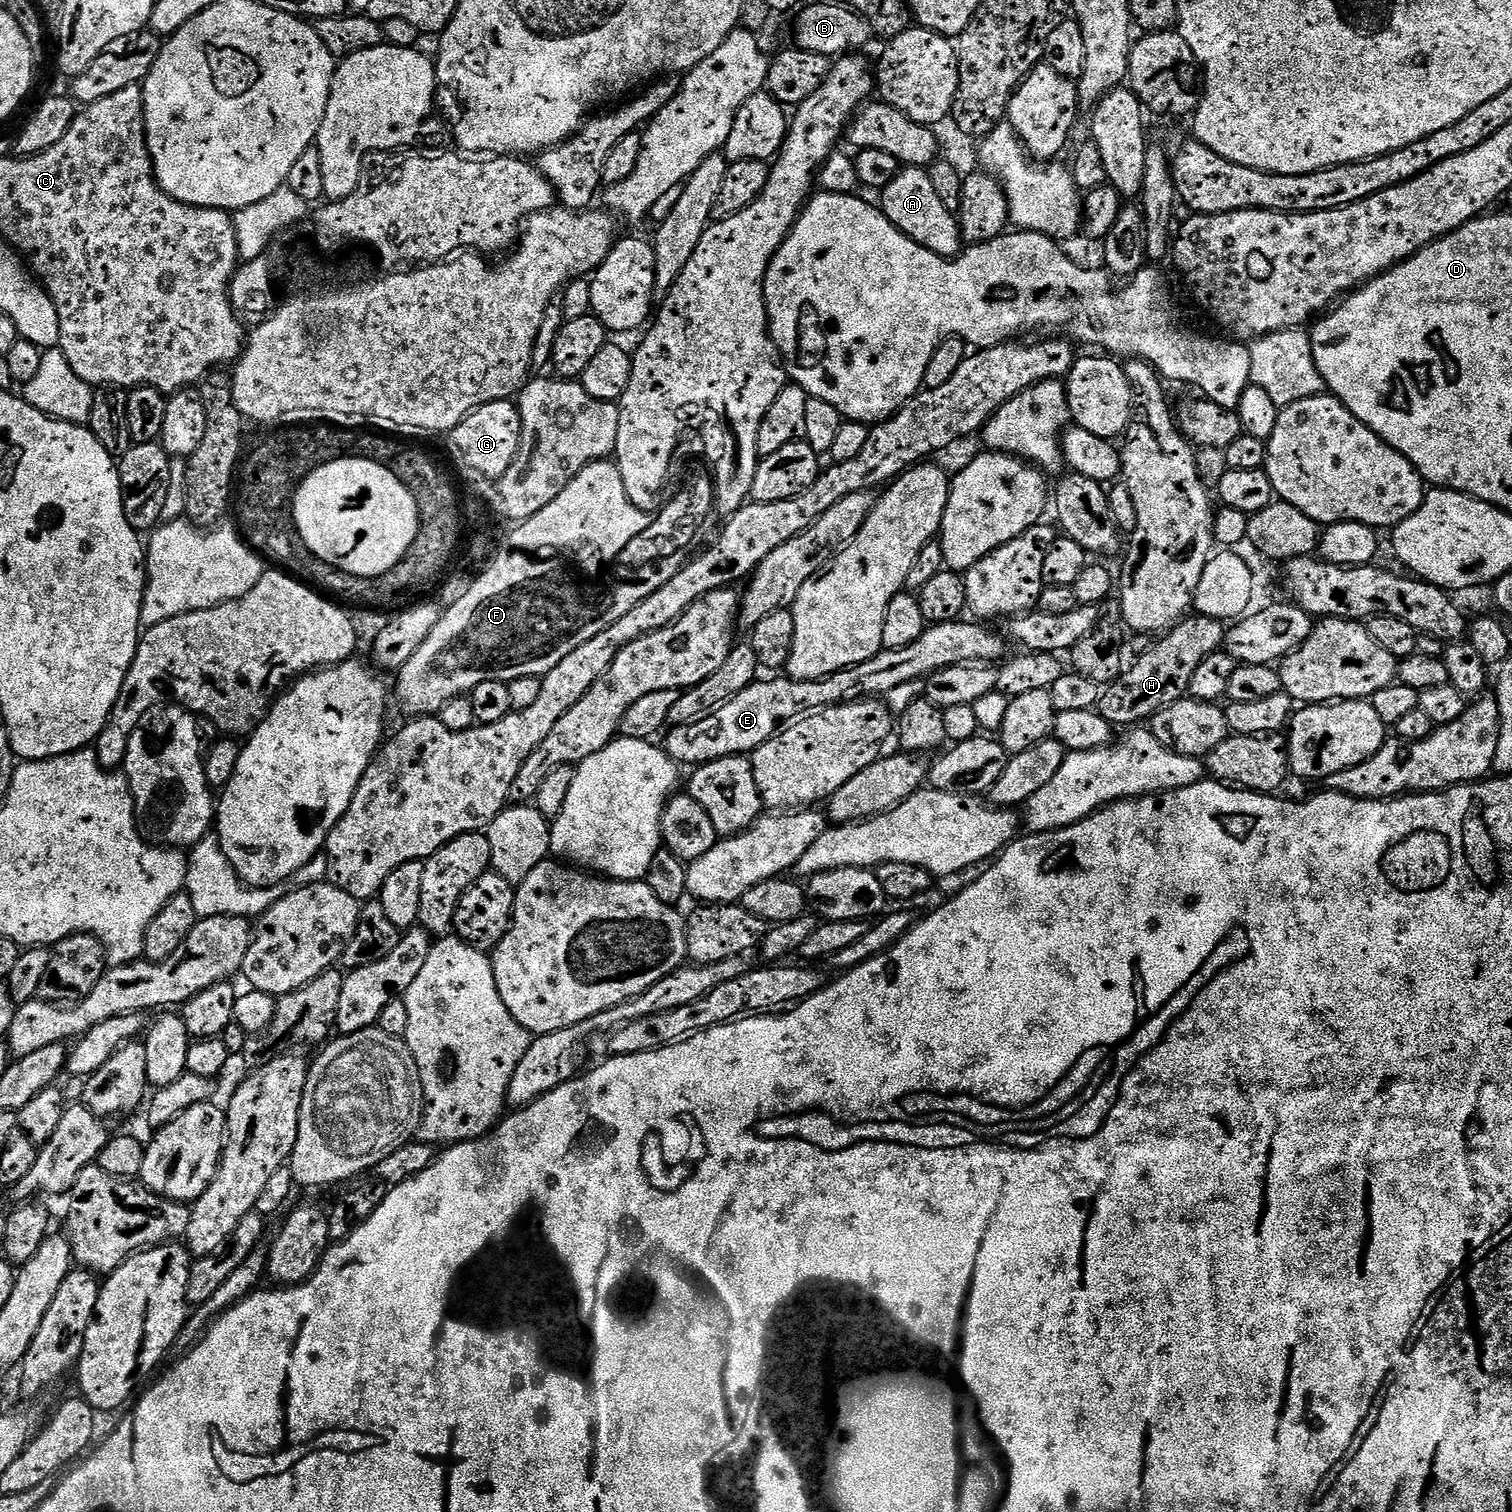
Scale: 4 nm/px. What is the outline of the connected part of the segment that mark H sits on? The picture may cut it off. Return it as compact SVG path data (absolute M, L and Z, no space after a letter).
M1192 614L1166 632L1150 650L1121 673L1119 679L1102 693L1096 710L1113 726L1136 726L1149 721L1166 706L1183 699L1198 665L1211 652L1221 651L1226 631L1225 621Z

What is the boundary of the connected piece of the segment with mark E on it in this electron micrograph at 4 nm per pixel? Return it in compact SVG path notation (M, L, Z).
M961 618L941 624L928 624L918 642L910 642L910 646L905 648L884 648L874 658L855 664L853 668L843 668L820 680L757 679L756 683L746 686L742 694L730 698L707 716L689 724L669 727L663 737L662 747L670 759L680 766L699 766L718 758L751 754L785 726L809 715L813 710L849 704L855 700L884 698L890 690L894 690L894 686L902 686L902 682L924 680L943 668L1003 661L1006 656L1005 637L999 631L991 632L988 629L991 627L983 623L967 624L966 621Z

